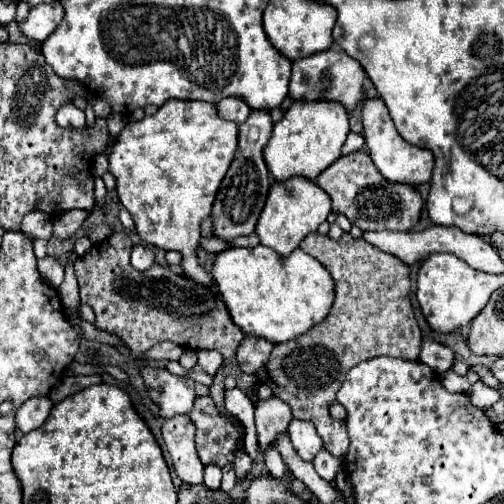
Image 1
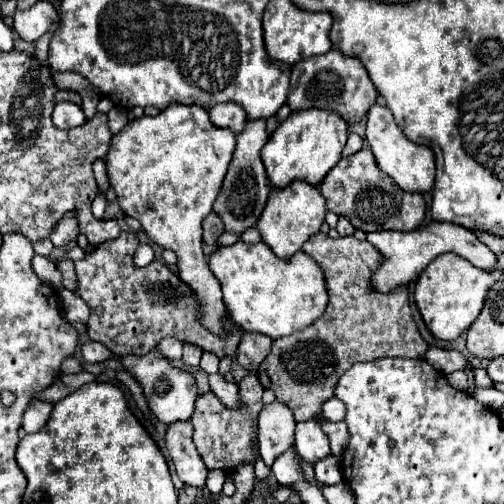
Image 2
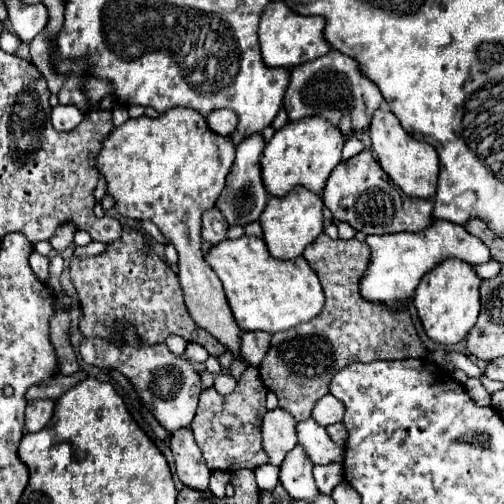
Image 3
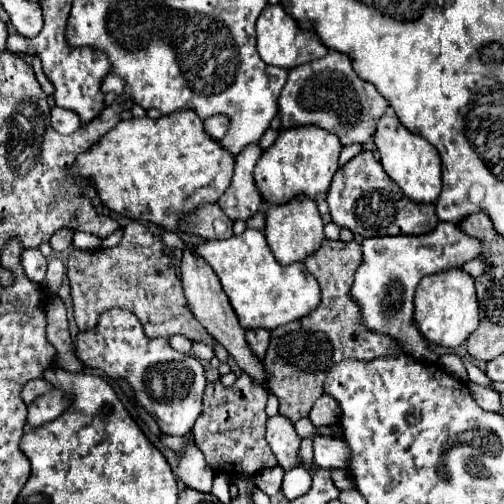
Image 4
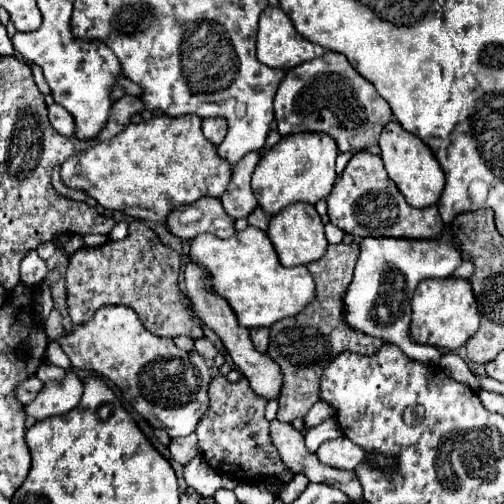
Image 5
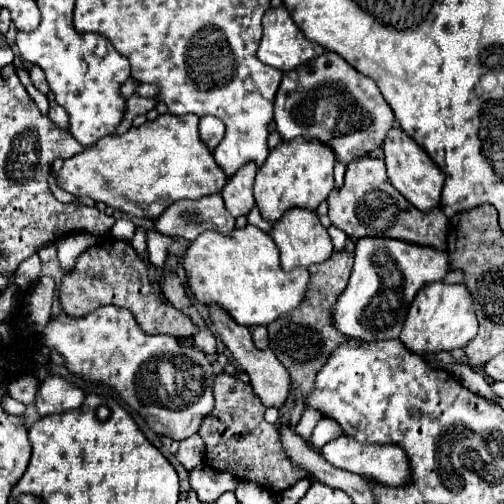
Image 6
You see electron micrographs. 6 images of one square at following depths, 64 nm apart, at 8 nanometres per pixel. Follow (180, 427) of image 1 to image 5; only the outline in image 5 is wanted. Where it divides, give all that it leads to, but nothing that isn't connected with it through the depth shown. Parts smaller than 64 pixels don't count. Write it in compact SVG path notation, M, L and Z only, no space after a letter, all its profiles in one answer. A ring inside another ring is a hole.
M196 456L190 464L186 464L184 478L186 478L186 484L204 498L214 496L216 490L220 490L220 488L228 488L228 490L236 488L236 480L232 476L216 472L214 468L208 468L208 464L204 464L202 456Z

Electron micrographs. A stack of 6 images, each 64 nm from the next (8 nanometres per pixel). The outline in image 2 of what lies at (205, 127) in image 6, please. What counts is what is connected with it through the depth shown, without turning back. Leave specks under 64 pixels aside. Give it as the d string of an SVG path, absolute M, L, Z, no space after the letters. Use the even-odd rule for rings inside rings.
M224 102L224 104L216 104L210 112L208 112L210 120L214 126L218 128L230 128L236 136L238 132L246 126L246 116L244 110L238 104L232 102Z

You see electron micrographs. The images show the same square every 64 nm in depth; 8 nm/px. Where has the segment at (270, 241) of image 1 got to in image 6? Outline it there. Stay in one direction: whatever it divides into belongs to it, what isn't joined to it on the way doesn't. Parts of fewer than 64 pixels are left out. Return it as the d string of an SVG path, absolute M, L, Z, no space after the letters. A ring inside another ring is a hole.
M292 208L284 214L280 222L272 226L272 238L276 246L280 248L280 262L284 270L292 270L296 266L312 266L328 260L332 256L332 240L328 236L328 230L320 224L318 214L302 208Z

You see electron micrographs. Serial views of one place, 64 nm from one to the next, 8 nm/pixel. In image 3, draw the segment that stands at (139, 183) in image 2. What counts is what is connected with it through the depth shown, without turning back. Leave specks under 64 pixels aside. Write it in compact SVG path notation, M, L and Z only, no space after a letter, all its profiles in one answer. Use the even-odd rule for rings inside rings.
M172 108L158 118L130 118L104 138L94 158L94 166L104 176L106 192L114 198L116 210L132 220L154 222L176 246L180 254L178 278L194 322L208 330L236 358L242 358L242 330L234 320L220 278L206 264L200 248L200 216L216 204L232 162L234 144L208 130L206 118L192 108Z

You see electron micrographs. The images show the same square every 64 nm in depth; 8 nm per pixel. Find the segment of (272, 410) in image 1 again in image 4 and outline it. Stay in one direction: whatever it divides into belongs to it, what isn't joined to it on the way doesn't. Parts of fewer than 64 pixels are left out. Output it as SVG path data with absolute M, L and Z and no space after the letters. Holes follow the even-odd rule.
M276 414L274 418L268 418L268 426L266 426L266 440L272 448L272 452L278 458L278 464L284 470L292 470L300 464L298 458L298 450L300 450L300 442L302 438L296 434L294 424L290 420L284 420L284 416Z

